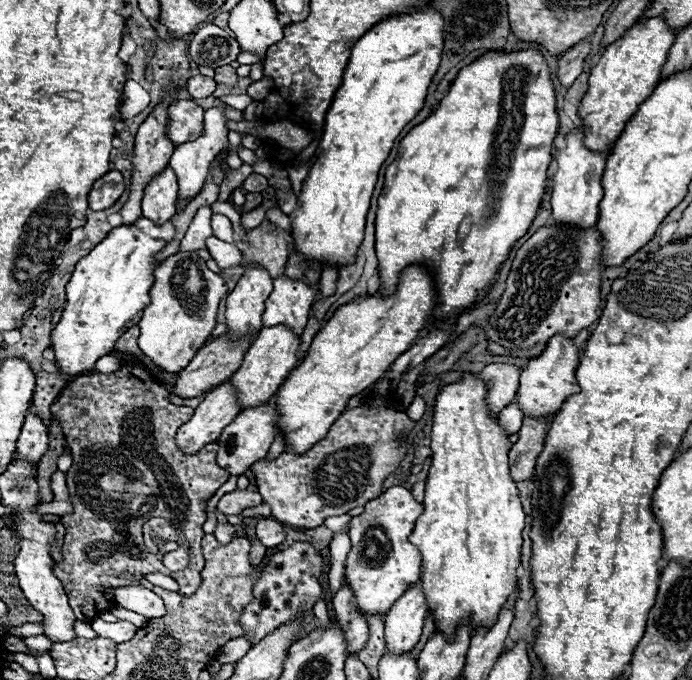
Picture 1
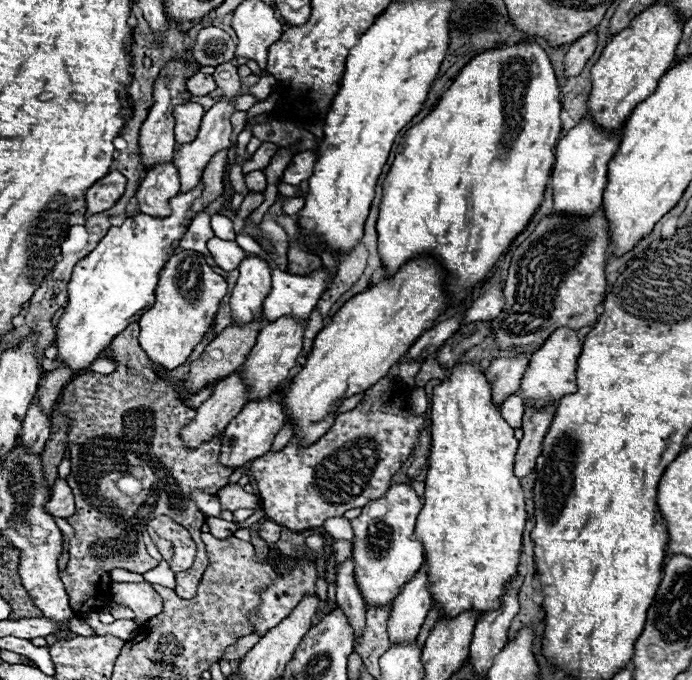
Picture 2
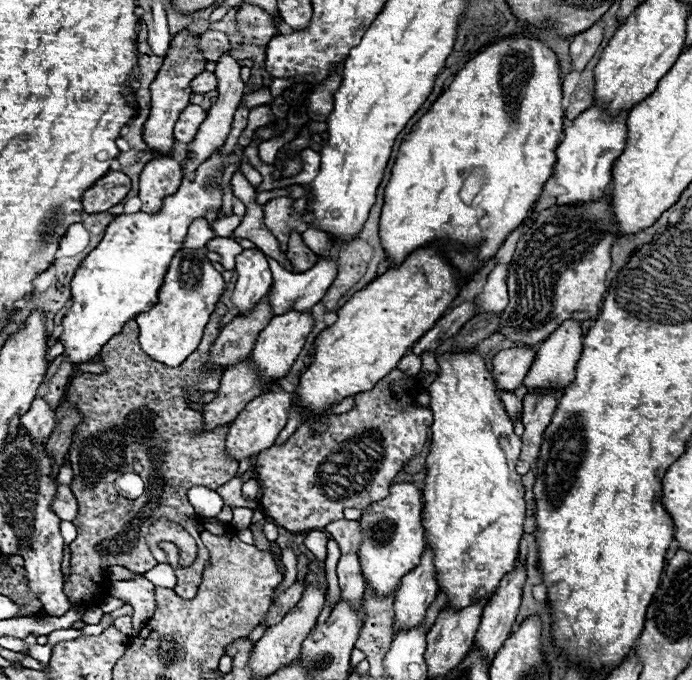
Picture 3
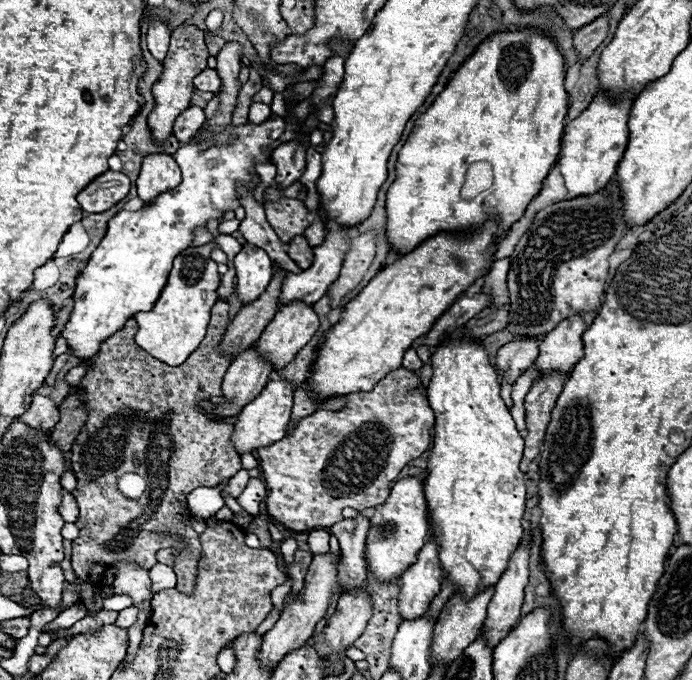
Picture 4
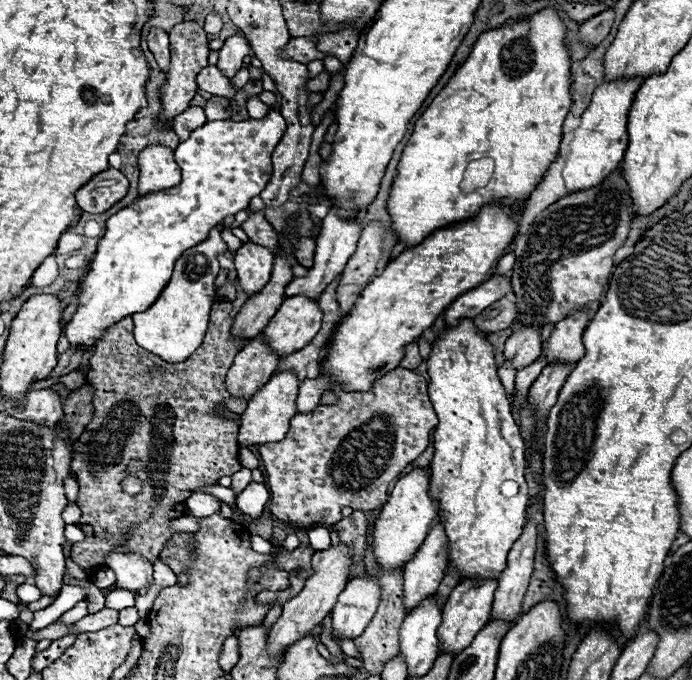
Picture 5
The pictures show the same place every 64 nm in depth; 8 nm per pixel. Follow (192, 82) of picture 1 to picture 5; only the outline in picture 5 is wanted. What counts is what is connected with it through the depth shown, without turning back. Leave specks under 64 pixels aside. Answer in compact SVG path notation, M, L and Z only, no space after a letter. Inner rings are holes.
M206 66L202 68L202 72L198 74L198 88L210 92L212 96L224 96L224 98L234 98L236 96L236 88L230 84L228 76L224 76L224 72L218 66Z

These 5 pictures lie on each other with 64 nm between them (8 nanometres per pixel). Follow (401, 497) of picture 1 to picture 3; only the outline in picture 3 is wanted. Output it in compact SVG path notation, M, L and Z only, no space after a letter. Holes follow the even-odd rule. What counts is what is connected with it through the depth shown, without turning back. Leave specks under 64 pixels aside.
M414 482L392 484L388 498L380 500L376 508L368 508L360 524L364 524L364 540L360 544L362 574L370 588L376 588L380 596L398 588L404 574L408 574L426 548L424 528L422 528L422 496Z

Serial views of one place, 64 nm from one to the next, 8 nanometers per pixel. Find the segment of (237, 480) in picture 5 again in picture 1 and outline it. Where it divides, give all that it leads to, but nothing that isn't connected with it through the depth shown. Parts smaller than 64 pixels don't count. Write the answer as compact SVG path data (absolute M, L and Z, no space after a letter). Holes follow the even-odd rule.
M232 490L224 494L218 502L218 510L224 514L240 514L244 508L254 508L262 504L262 496L250 490Z

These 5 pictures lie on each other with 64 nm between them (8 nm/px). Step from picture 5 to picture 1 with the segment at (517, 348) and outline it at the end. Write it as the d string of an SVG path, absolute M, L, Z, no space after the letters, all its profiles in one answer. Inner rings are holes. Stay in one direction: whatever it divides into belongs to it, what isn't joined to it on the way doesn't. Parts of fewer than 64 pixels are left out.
M488 364L478 376L488 386L488 410L498 416L504 406L508 406L518 392L518 380L520 380L522 368L514 364Z

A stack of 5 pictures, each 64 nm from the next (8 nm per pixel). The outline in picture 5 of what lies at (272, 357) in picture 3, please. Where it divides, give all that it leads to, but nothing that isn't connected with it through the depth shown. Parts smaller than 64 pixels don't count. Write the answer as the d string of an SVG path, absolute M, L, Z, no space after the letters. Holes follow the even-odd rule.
M304 294L288 296L264 328L264 336L278 356L288 356L288 352L296 352L296 348L308 344L320 330L320 324L322 310L316 300L310 300Z

